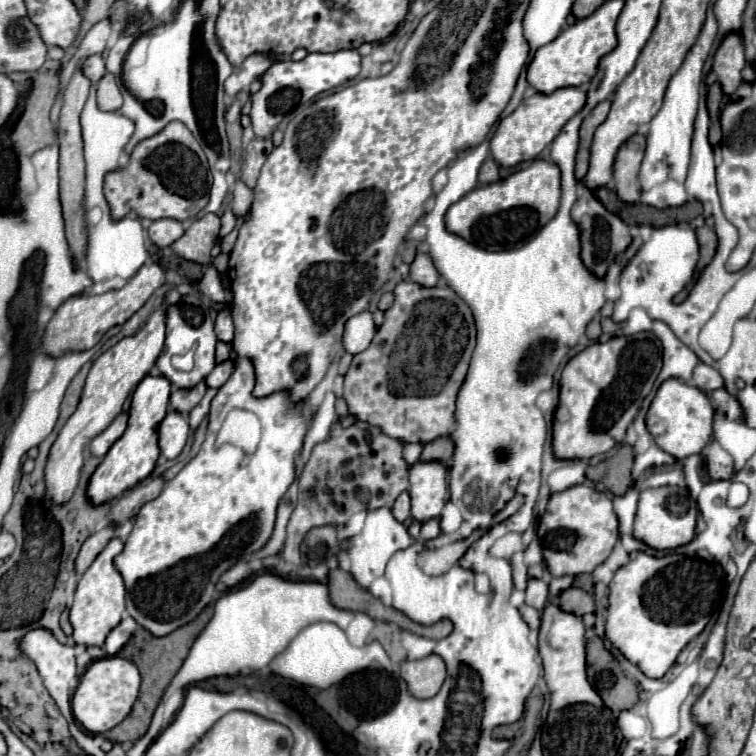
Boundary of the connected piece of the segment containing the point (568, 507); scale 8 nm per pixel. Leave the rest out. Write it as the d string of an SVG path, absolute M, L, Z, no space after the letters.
M574 485L562 493L554 493L540 519L538 535L542 539L546 565L554 577L592 573L612 553L620 539L612 499L588 485Z

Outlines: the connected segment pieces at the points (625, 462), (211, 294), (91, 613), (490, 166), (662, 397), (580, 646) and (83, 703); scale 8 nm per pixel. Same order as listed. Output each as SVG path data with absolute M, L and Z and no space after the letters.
M620 445L610 459L598 463L596 467L588 467L588 477L596 483L602 483L612 495L624 495L632 485L632 461L632 447Z
M206 269L204 275L202 275L202 279L198 281L196 289L202 295L206 295L208 299L212 299L212 301L218 301L218 303L226 301L226 291L224 291L224 287L220 283L220 275L218 275L216 269Z
M120 537L110 539L110 543L104 547L104 551L94 559L94 563L86 569L82 575L76 595L74 595L74 605L70 609L70 623L74 627L74 641L76 645L104 645L106 635L120 623L122 613L124 613L124 581L118 569L114 567L114 557L124 549L124 541Z
M488 157L484 163L482 163L482 167L480 167L480 171L478 171L478 181L482 183L482 185L488 185L488 183L494 183L494 181L498 181L500 177L498 177L498 163L492 159L492 157Z
M670 379L660 385L646 415L646 427L654 435L656 445L676 459L686 459L702 451L702 447L712 437L712 421L714 421L714 407L708 395L698 387L692 387L678 379Z
M548 605L542 615L538 645L540 645L540 657L544 663L544 679L550 689L550 709L574 709L574 705L604 705L600 695L592 689L586 677L586 637L584 637L584 623L580 617L574 617L572 613L564 613L558 605Z
M118 655L98 659L88 667L88 671L80 679L80 685L76 687L72 699L74 717L90 733L106 733L128 717L138 699L138 691L140 691L140 673L133 662Z

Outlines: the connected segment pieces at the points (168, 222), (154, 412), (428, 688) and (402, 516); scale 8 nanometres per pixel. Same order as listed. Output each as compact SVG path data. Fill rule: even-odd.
M158 219L158 221L152 221L152 225L148 227L150 241L162 249L170 247L182 235L184 235L184 227L176 219Z
M146 375L140 381L140 385L136 387L136 391L132 395L128 427L126 427L124 435L110 447L102 465L94 471L94 477L90 479L90 497L94 497L94 501L98 501L98 505L122 495L124 491L138 485L142 479L146 479L152 473L156 459L160 455L158 425L166 415L168 401L170 401L170 381L166 381L166 377Z
M434 653L424 659L404 661L400 671L408 683L408 691L418 699L434 697L446 679L446 663Z
M402 493L402 495L398 497L398 501L396 501L394 507L392 507L392 513L394 513L394 517L396 517L400 523L404 523L404 521L410 517L410 495L408 495L408 493Z

